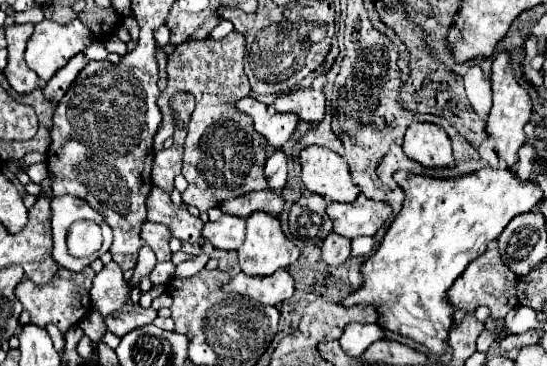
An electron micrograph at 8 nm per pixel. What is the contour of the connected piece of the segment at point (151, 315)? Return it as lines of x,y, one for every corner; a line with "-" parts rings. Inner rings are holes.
127,303
109,317
105,317
107,330
113,334
122,337
125,333
151,323
157,317
155,309
143,309
139,303

